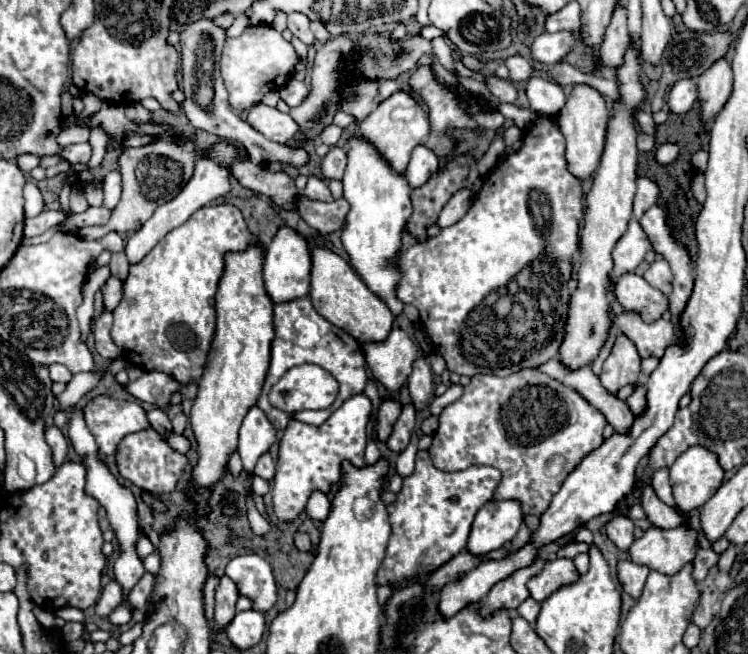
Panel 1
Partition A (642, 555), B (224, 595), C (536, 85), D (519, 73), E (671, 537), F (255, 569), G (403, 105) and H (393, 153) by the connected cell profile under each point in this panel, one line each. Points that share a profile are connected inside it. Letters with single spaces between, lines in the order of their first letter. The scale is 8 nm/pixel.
A E
B
C
D
F
G H

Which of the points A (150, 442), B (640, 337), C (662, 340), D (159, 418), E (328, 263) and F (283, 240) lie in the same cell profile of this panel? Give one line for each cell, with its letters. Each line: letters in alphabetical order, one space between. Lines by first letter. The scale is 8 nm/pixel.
A
B C
D
E
F

